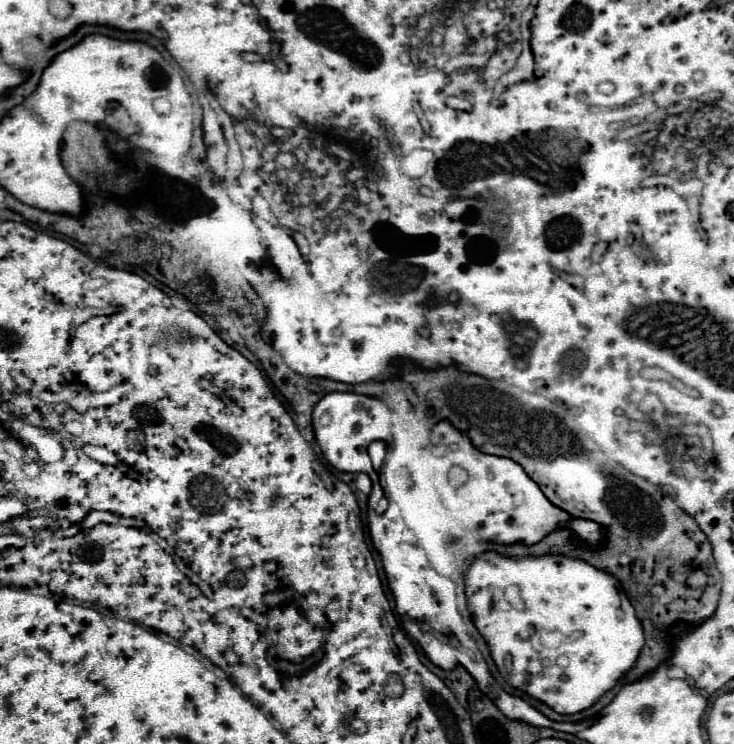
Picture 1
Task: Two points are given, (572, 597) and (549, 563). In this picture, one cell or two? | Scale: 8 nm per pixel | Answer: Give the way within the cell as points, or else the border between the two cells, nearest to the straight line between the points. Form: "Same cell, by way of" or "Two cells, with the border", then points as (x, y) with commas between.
Same cell, by way of (572, 583), (558, 579)

